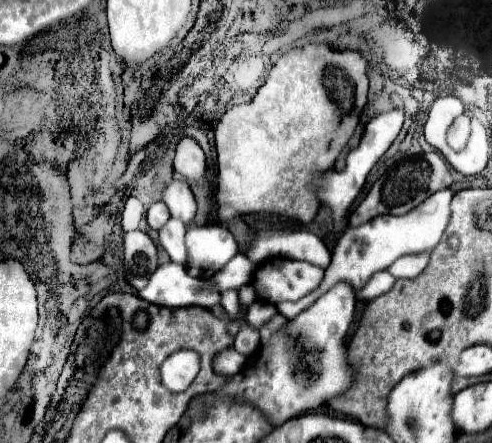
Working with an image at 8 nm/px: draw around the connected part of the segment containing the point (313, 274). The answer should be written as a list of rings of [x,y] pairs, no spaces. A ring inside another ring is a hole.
[[[269,259],[253,275],[253,287],[259,299],[265,299],[273,305],[281,301],[299,301],[307,293],[315,291],[323,281],[323,269],[307,261],[293,259]],[[283,297],[283,299],[267,299]]]

